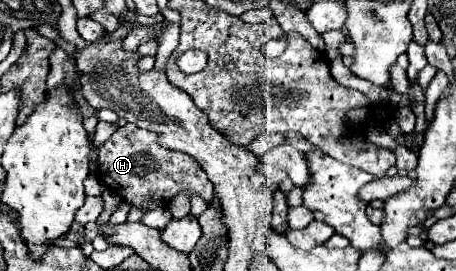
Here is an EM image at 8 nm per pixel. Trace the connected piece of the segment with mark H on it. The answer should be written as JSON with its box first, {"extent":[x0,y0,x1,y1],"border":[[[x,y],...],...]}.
{"extent":[99,123,213,209],"border":[[[133,123],[119,127],[99,149],[99,179],[127,203],[143,209],[155,209],[169,203],[179,191],[199,193],[205,201],[213,197],[213,183],[205,177],[201,165],[187,153],[165,149],[157,141],[157,133],[149,133]]]}

